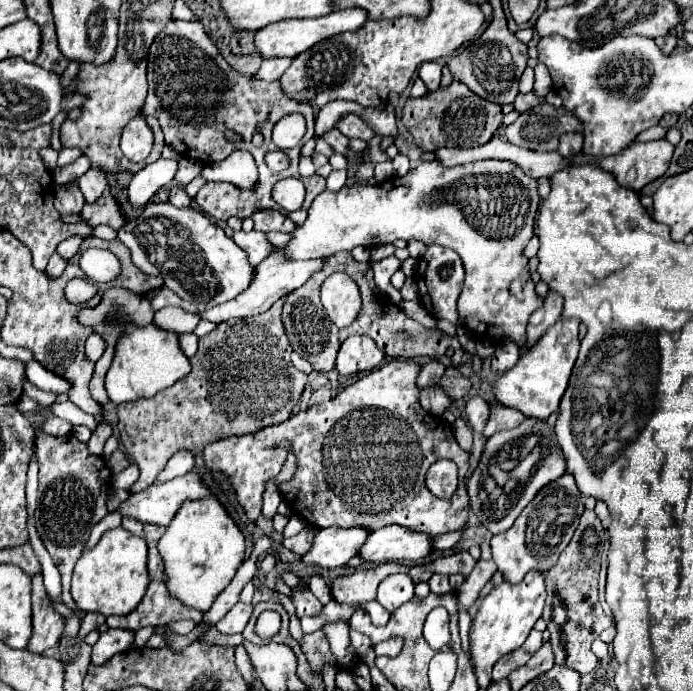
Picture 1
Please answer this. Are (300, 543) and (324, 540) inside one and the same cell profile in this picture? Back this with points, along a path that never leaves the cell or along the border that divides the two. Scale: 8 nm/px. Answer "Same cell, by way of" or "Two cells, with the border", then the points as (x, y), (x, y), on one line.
Two cells, with the border (301, 557), (310, 549), (314, 536), (319, 529)

